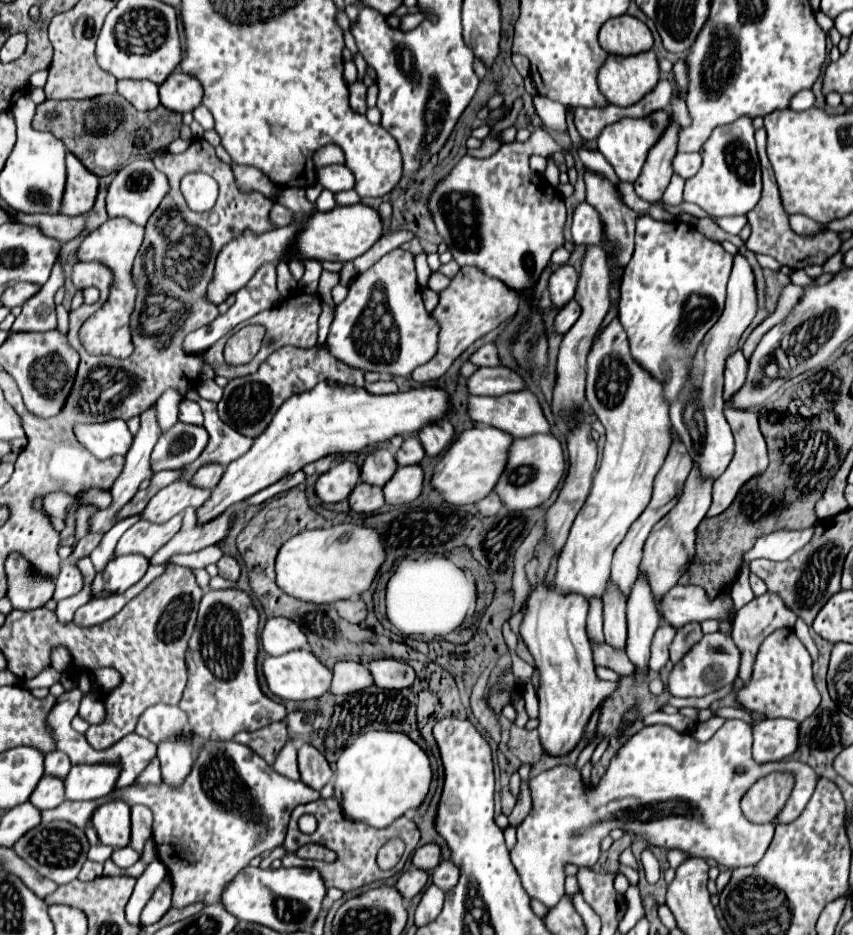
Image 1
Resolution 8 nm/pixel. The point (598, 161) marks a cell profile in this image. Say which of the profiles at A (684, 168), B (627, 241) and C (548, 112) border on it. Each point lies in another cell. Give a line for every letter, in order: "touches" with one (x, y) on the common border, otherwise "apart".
A: apart
B: touches (602, 175)
C: apart

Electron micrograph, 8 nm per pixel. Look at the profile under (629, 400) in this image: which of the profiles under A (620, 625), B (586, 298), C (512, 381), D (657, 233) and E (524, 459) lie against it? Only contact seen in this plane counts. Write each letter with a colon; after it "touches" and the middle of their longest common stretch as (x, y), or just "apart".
A: touches (604, 588)
B: touches (585, 371)
C: apart
D: touches (639, 364)
E: apart

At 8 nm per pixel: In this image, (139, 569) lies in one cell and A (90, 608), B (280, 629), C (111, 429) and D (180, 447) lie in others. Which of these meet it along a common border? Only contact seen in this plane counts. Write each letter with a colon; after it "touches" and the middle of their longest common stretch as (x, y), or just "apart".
A: touches (115, 593)
B: apart
C: apart
D: apart

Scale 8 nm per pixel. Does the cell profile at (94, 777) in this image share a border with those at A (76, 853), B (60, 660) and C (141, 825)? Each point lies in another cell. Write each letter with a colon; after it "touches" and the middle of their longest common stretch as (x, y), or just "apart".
A: apart
B: apart
C: apart

